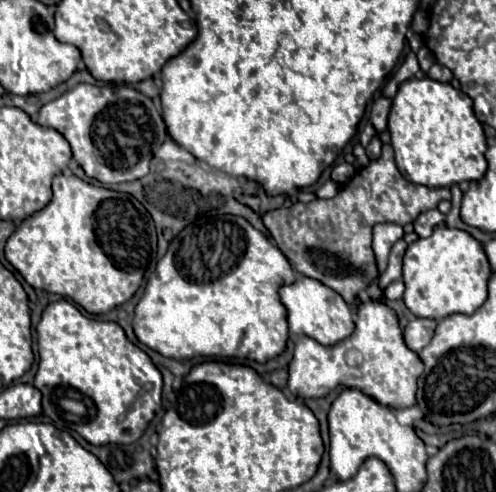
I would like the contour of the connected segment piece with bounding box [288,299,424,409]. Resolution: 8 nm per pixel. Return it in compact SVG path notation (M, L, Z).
M368 299L358 305L356 327L350 337L336 345L320 345L312 337L300 337L290 361L288 389L294 395L322 397L336 387L356 387L388 409L404 409L416 403L416 379L424 371L418 353L404 343L398 315L382 299Z

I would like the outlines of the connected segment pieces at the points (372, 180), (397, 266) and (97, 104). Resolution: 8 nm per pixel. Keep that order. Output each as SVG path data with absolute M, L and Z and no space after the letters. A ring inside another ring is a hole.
M384 145L380 159L372 161L344 183L336 197L294 203L288 209L272 209L262 215L262 221L276 247L288 257L300 275L322 281L340 293L348 305L354 305L358 293L378 279L378 265L372 251L374 225L412 223L420 213L436 209L442 199L450 197L448 187L430 189L406 181L394 163L392 147Z
M404 239L396 241L394 247L392 247L392 251L390 251L390 257L388 257L388 267L386 267L386 271L378 279L380 291L384 291L392 281L402 279L402 257L404 257L404 251L406 251Z
M78 83L58 99L42 105L38 125L60 131L68 139L74 159L86 175L104 185L142 179L148 173L154 143L162 143L166 139L162 113L158 113L150 97L130 85L98 87Z

